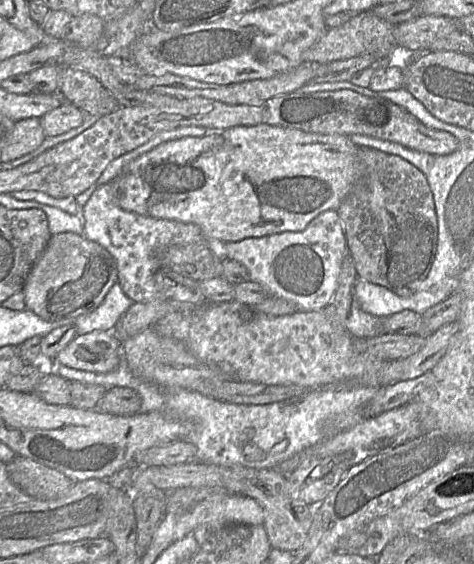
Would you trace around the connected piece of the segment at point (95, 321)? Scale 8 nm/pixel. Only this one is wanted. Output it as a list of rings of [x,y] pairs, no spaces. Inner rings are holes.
[[[115,283],[102,303],[92,312],[76,318],[73,324],[77,334],[83,335],[95,330],[110,331],[119,318],[134,302],[123,292],[119,283]]]

